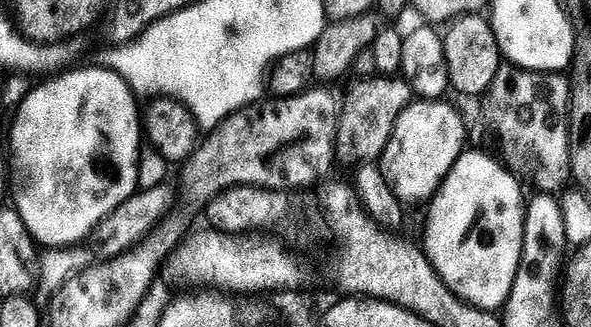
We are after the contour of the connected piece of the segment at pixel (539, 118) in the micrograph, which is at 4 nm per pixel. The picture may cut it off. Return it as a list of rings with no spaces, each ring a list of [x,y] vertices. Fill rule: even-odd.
[[[503,64],[489,89],[481,98],[482,117],[498,140],[500,160],[515,177],[535,185],[542,195],[558,195],[571,180],[570,159],[570,79],[565,72],[537,73],[534,69],[520,69],[516,65]]]

